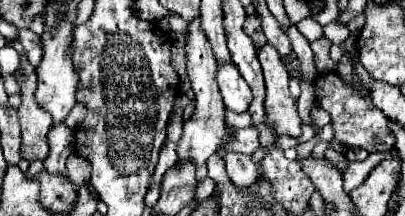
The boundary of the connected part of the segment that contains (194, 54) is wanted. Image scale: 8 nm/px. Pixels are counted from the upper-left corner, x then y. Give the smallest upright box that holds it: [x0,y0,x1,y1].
[178,17,226,181]

